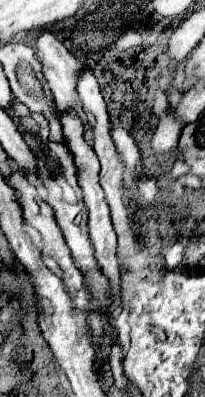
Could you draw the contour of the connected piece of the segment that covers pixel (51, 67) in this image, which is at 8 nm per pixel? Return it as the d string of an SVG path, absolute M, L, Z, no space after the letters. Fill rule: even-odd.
M43 31L37 37L35 49L39 53L43 73L49 81L49 89L53 89L57 107L59 109L75 107L77 103L75 83L83 63L79 63L51 31Z

